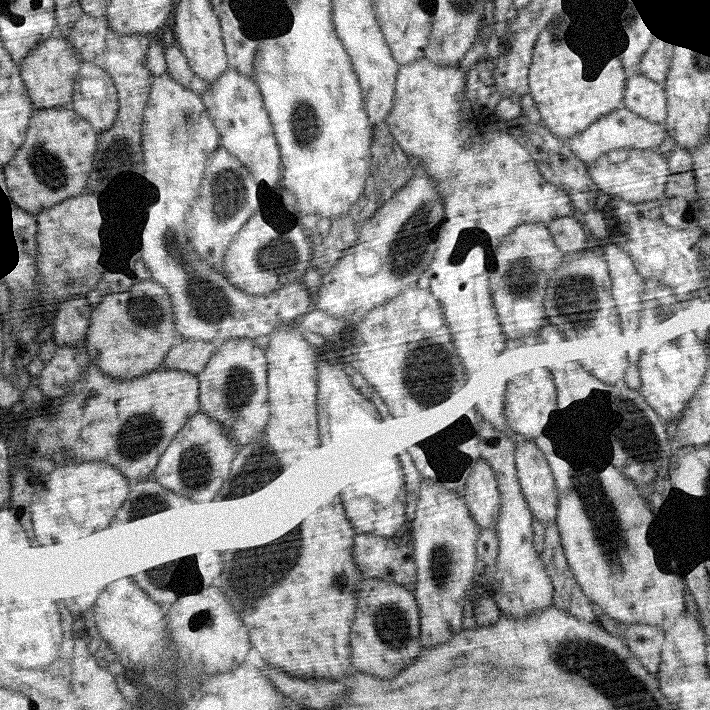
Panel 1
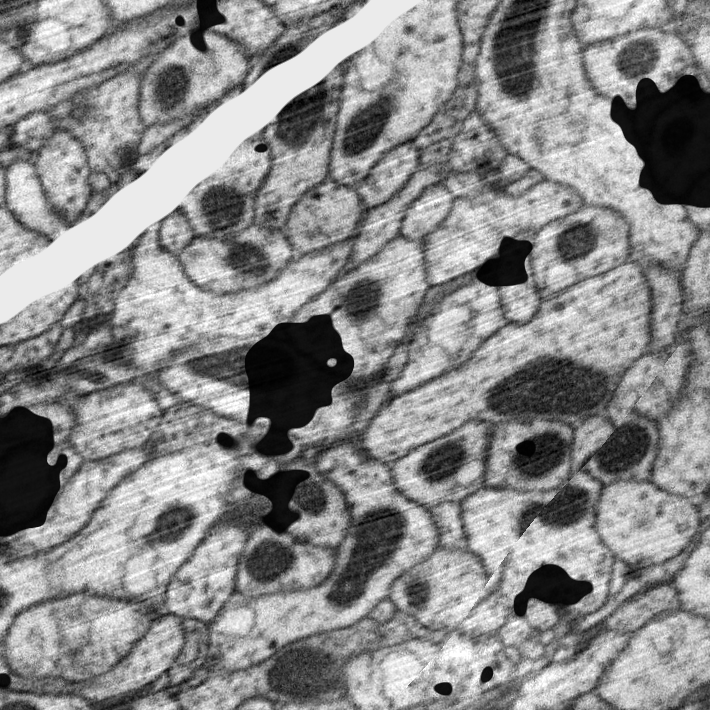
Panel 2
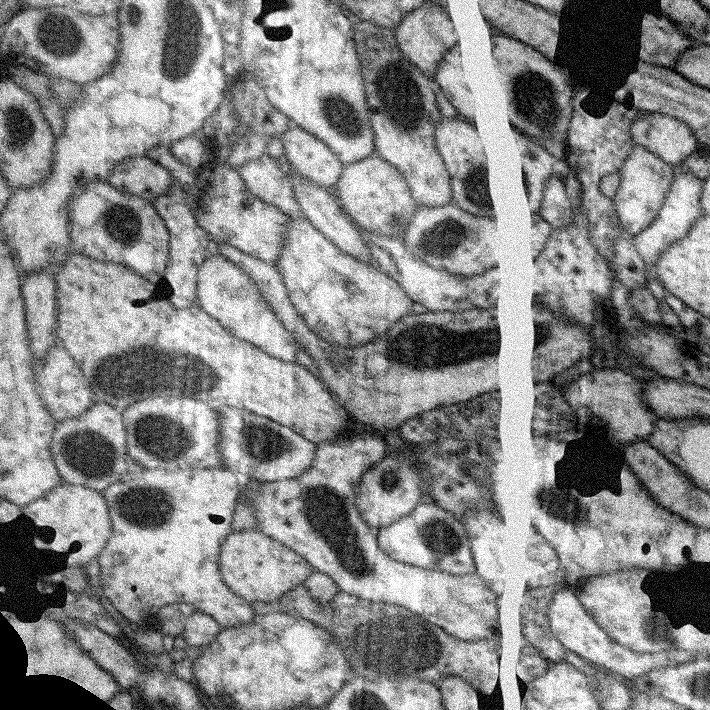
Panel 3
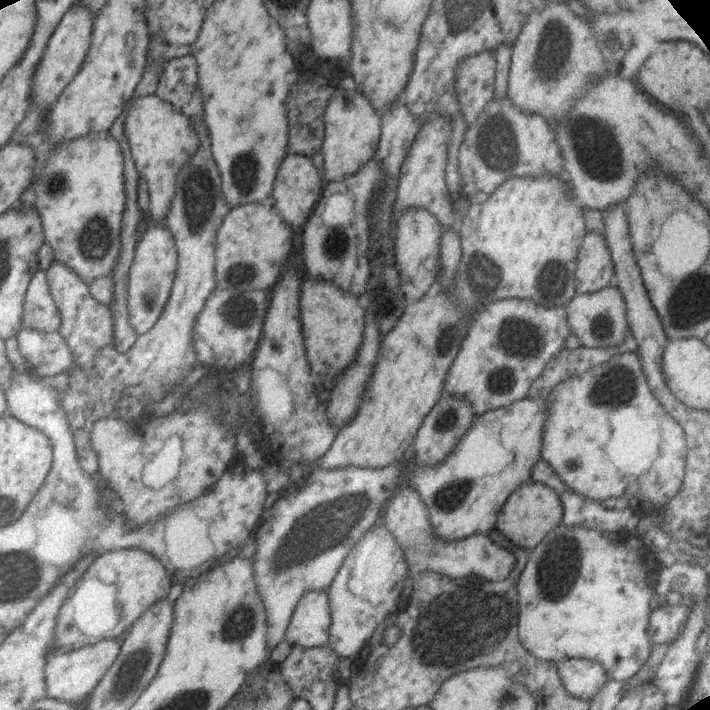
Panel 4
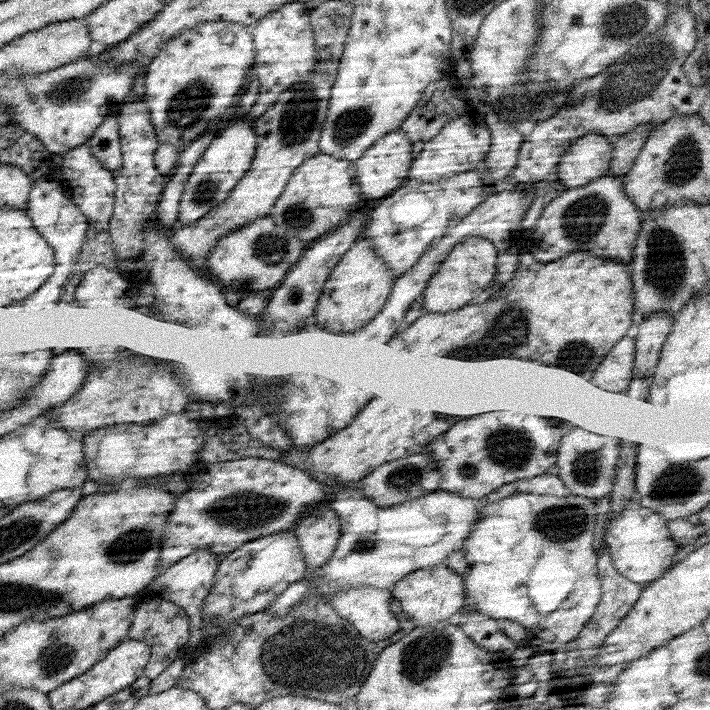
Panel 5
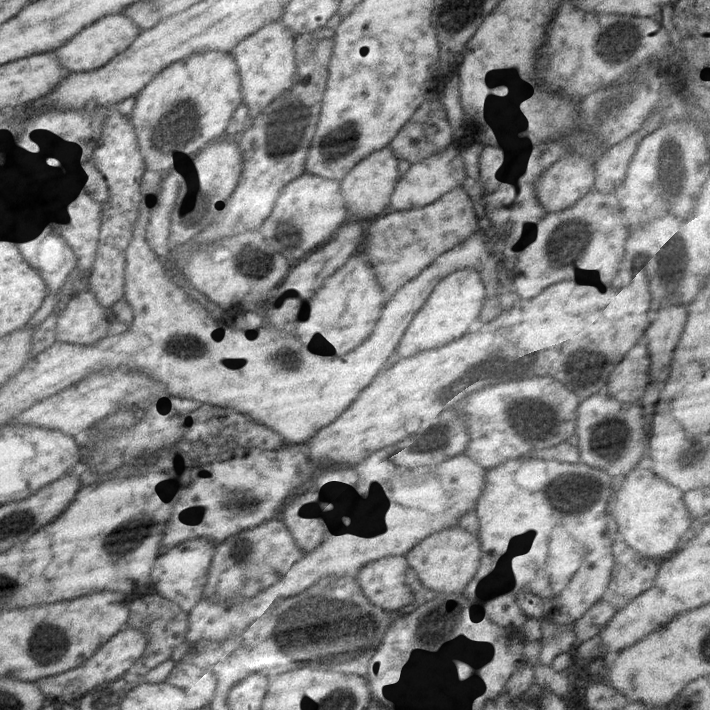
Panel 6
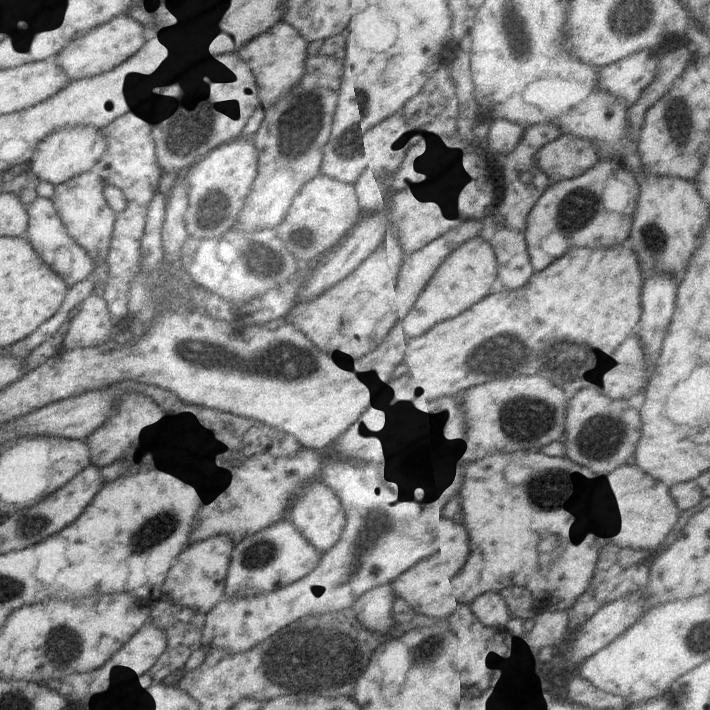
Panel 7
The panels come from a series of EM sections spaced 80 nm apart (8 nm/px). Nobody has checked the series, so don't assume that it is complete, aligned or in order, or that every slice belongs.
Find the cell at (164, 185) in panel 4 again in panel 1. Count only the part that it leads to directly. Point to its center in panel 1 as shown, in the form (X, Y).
(701, 420)

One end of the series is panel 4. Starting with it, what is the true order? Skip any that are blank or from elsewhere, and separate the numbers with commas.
4, 5, 6, 7, 3, 2, 1

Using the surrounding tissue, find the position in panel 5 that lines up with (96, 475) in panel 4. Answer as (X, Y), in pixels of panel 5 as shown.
(67, 353)

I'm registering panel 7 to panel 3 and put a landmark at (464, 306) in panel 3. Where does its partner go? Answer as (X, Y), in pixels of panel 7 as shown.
(233, 321)

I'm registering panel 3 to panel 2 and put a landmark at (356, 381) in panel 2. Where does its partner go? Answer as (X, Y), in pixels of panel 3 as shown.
(343, 356)

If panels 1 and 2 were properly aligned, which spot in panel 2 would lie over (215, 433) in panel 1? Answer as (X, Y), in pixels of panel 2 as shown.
(506, 452)

